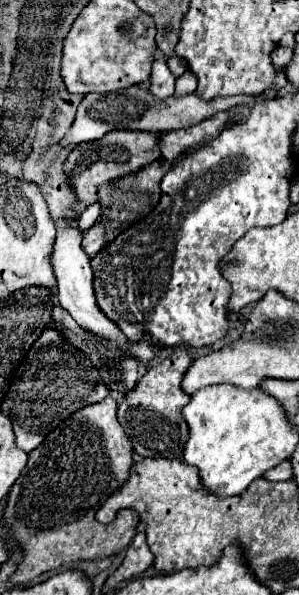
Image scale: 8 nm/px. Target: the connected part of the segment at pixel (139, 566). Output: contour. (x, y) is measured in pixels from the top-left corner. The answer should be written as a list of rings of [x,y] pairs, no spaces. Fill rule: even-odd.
[[[140,531],[136,533],[132,545],[128,547],[124,557],[124,567],[120,567],[120,571],[130,571],[130,579],[132,579],[144,573],[148,567],[152,567],[152,563],[154,563],[154,555],[146,545],[146,533]]]

